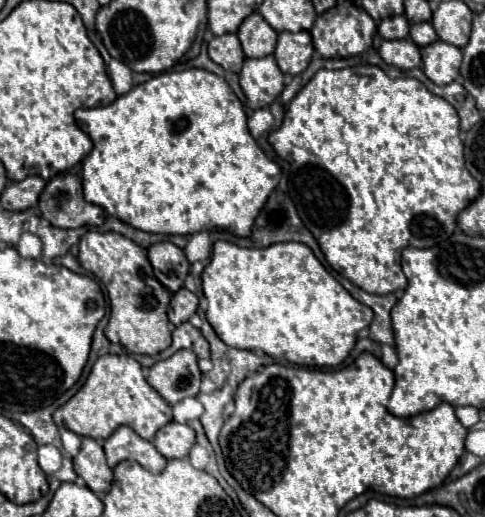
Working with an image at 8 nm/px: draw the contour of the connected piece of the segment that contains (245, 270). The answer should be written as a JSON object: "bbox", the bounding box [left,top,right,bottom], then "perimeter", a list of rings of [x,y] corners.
{"bbox":[202,240,374,368],"perimeter":[[[218,240],[212,260],[202,272],[202,290],[208,300],[206,318],[218,338],[232,348],[262,350],[274,360],[288,360],[310,368],[334,368],[342,364],[356,344],[358,332],[368,328],[374,312],[354,300],[348,290],[320,264],[306,244],[282,242],[268,248],[240,248]]]}

